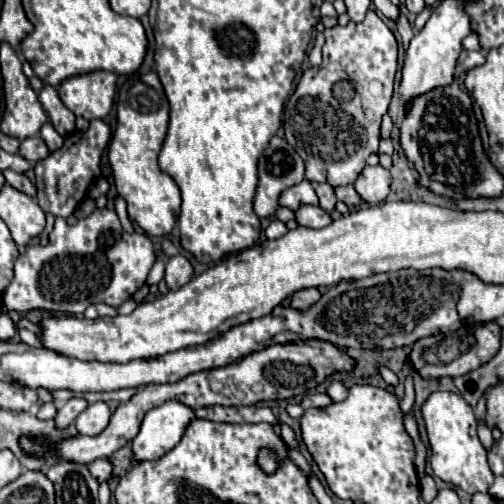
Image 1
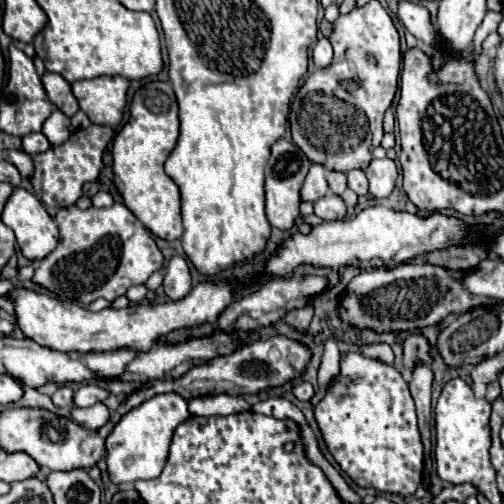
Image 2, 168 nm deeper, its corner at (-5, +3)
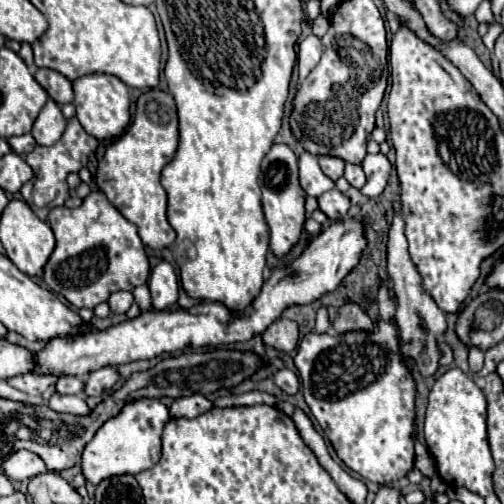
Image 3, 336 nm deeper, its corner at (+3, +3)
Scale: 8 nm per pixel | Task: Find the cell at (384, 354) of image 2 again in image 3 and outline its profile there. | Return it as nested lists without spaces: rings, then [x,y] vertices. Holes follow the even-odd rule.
[[[348,303],[340,309],[340,315],[338,319],[334,321],[334,329],[338,333],[348,333],[352,329],[360,329],[360,331],[372,331],[374,329],[374,323],[372,319],[354,303]]]

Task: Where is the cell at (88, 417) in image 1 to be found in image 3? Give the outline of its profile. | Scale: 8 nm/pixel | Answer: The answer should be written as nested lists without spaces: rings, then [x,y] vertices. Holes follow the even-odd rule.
[[[54,393],[48,401],[50,409],[58,413],[70,413],[70,415],[90,415],[90,407],[82,397],[76,395],[58,395]]]

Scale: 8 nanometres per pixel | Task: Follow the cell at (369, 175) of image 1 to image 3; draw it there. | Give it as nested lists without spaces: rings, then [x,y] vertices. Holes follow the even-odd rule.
[[[382,153],[366,155],[366,159],[362,161],[362,167],[364,167],[364,173],[366,173],[366,185],[360,191],[368,197],[378,197],[388,183],[388,177],[390,177],[390,171],[392,171],[390,161]]]

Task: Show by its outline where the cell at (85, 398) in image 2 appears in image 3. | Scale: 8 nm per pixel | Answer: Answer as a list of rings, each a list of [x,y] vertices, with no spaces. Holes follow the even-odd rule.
[[[104,367],[104,369],[98,369],[98,371],[92,371],[88,375],[88,379],[84,381],[84,393],[90,397],[98,397],[98,395],[104,395],[106,391],[110,391],[116,383],[118,383],[118,373],[112,371],[112,367]]]

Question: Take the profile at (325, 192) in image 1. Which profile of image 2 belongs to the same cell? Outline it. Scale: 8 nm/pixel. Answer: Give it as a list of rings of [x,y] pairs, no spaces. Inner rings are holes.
[[[326,171],[326,177],[328,177],[328,185],[330,185],[330,191],[336,193],[336,195],[342,195],[348,187],[348,179],[346,179],[346,173],[342,171]]]

